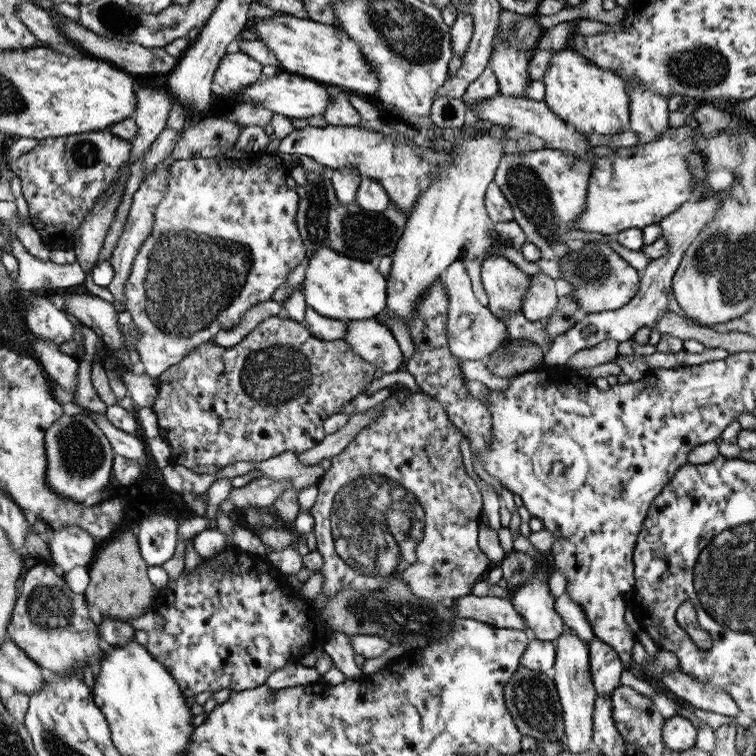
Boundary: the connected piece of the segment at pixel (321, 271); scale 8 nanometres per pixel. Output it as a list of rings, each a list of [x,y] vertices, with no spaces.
[[[328,247],[320,248],[308,258],[303,282],[306,306],[341,321],[375,317],[386,307],[386,277],[374,262],[344,256]]]

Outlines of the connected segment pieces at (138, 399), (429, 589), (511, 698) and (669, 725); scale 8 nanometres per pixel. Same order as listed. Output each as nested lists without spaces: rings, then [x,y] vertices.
[[[114,372],[128,389],[127,397],[137,408],[152,408],[159,395],[159,382],[155,377],[145,375],[137,376],[132,372]]]
[[[424,392],[409,393],[402,404],[398,402],[398,398],[389,397],[381,404],[381,414],[373,422],[366,423],[366,426],[359,430],[359,434],[348,446],[340,454],[331,458],[332,466],[325,470],[324,476],[316,484],[318,495],[313,508],[308,511],[315,521],[313,531],[316,537],[317,551],[322,554],[324,560],[321,570],[318,571],[324,576],[320,593],[330,597],[346,587],[358,591],[381,590],[391,585],[395,578],[406,581],[410,585],[412,593],[416,593],[416,597],[422,597],[422,600],[458,599],[471,594],[473,585],[487,574],[491,561],[486,554],[482,553],[478,545],[479,520],[484,514],[483,498],[476,482],[466,473],[459,448],[462,437],[464,436],[461,434],[461,430],[449,420],[448,414],[437,401]]]
[[[522,665],[512,674],[504,685],[506,708],[510,711],[518,730],[524,736],[532,736],[535,740],[564,742],[564,713],[551,674],[530,670]]]
[[[676,715],[665,719],[662,729],[663,743],[676,752],[686,751],[695,746],[697,730],[688,718]]]

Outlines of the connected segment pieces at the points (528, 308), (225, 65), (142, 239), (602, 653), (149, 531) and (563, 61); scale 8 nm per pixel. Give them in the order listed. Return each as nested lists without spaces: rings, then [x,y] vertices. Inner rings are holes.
[[[540,272],[530,276],[530,287],[522,301],[522,312],[528,320],[544,321],[554,312],[558,304],[556,281]]]
[[[242,51],[224,55],[213,76],[213,82],[219,84],[224,90],[226,97],[231,92],[246,88],[248,85],[257,84],[262,76],[262,66]]]
[[[160,162],[160,164],[154,168],[154,172],[151,173],[151,176],[148,179],[144,179],[138,190],[134,193],[133,202],[131,204],[124,230],[118,239],[111,257],[108,259],[110,261],[110,266],[114,268],[115,273],[112,282],[108,284],[106,288],[114,295],[116,302],[120,302],[122,306],[126,303],[124,285],[126,279],[129,277],[134,257],[138,254],[138,249],[146,242],[150,231],[152,231],[156,207],[166,194],[167,177],[169,174],[167,170],[168,169],[164,167],[163,162]]]
[[[594,636],[588,646],[590,652],[590,673],[596,689],[596,696],[608,695],[620,686],[620,676],[626,665],[608,643]]]
[[[150,514],[142,524],[134,524],[137,537],[140,539],[142,558],[150,567],[162,566],[168,562],[178,544],[178,524],[164,514]]]
[[[570,47],[554,51],[546,67],[544,101],[580,133],[614,135],[628,130],[630,98],[622,77],[589,61]]]

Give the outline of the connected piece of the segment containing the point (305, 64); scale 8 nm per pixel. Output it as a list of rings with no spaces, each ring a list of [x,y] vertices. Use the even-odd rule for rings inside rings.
[[[282,13],[276,17],[253,19],[250,28],[258,36],[258,40],[262,41],[276,56],[283,72],[300,75],[326,86],[341,86],[346,93],[353,92],[362,96],[376,97],[380,86],[380,78],[376,70],[372,70],[372,66],[367,64],[358,44],[338,27],[314,22],[303,15]]]

